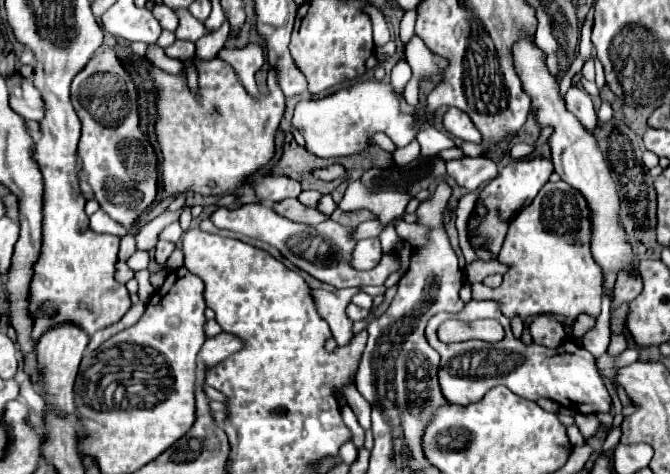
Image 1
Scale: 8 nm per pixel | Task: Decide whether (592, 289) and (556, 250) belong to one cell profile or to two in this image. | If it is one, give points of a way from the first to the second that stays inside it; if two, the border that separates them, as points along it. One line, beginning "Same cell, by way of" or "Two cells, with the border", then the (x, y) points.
Same cell, by way of (578, 287)

